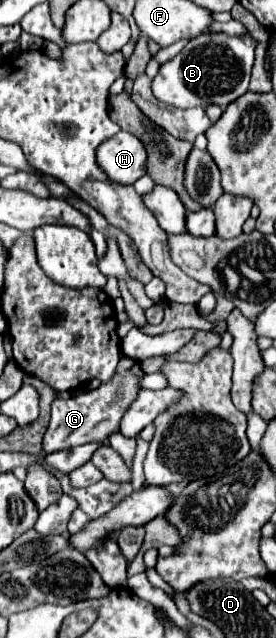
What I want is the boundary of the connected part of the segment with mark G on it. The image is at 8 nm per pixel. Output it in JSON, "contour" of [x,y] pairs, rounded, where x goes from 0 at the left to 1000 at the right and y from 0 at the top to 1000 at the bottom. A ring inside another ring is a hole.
{"contour":[[[442,556],[424,585],[395,600],[366,600],[351,610],[257,619],[250,625],[199,625],[185,632],[185,663],[156,685],[159,710],[199,710],[221,704],[279,701],[286,694],[330,694],[330,691],[388,691],[395,682],[431,676],[438,654],[467,641],[475,629],[496,625],[504,616],[504,597],[518,594],[511,569],[482,560]]]}

